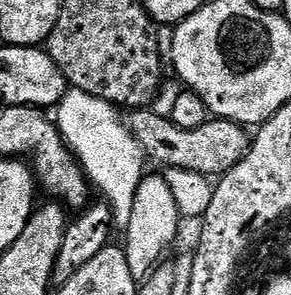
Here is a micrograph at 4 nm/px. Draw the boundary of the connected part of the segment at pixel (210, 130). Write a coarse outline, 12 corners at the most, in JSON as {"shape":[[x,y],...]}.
{"shape":[[151,108],[126,123],[163,168],[229,173],[251,147],[237,122],[177,128]]}

